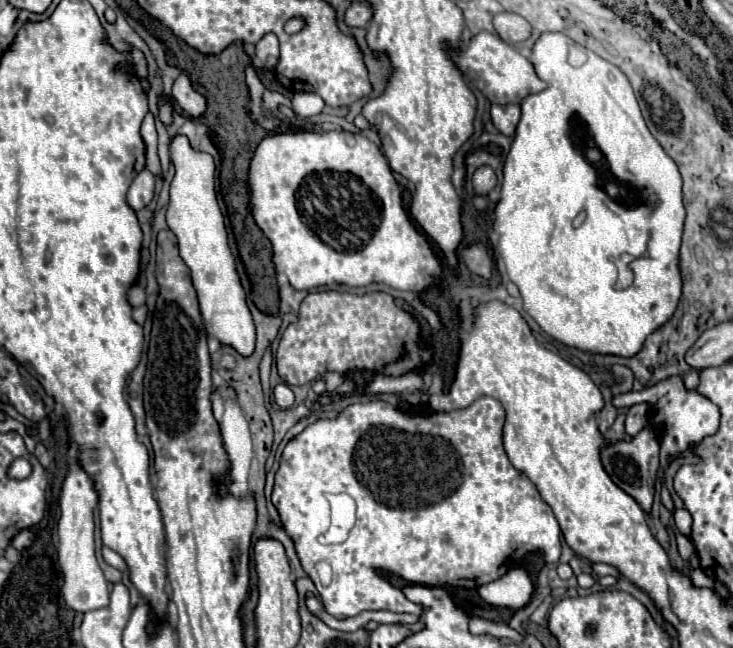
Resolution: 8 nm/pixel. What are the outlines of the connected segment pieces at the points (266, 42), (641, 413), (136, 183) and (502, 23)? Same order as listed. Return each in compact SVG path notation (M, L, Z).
M265 34L257 42L257 58L261 62L261 68L275 70L279 60L279 38L275 34Z
M647 404L631 406L629 412L627 412L627 420L625 420L625 432L629 436L635 436L647 424L647 414L649 414L649 406Z
M143 168L137 174L137 178L133 180L131 188L129 188L129 194L127 194L129 206L133 210L145 208L151 202L151 198L153 198L153 190L155 190L155 176L147 168Z
M511 12L497 14L493 24L497 34L509 44L519 44L531 36L531 24L519 14L511 14Z

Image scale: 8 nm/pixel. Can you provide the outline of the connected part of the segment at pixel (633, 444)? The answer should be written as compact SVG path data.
M643 428L629 442L621 440L617 444L605 446L601 452L601 460L603 460L605 470L613 478L613 482L617 486L621 486L627 494L631 494L645 512L649 512L651 502L653 502L653 482L655 482L657 468L659 468L659 440L657 440L657 436L651 430Z

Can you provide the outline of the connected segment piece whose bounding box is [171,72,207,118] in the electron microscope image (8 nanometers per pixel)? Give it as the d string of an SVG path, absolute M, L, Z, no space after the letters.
M181 72L179 78L175 80L171 96L181 106L181 110L185 114L189 114L191 118L199 118L207 108L205 96L195 92L195 88L191 88L191 80L189 80L189 76L185 72Z

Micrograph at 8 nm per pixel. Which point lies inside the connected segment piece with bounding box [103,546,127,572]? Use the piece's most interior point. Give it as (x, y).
(111, 557)

